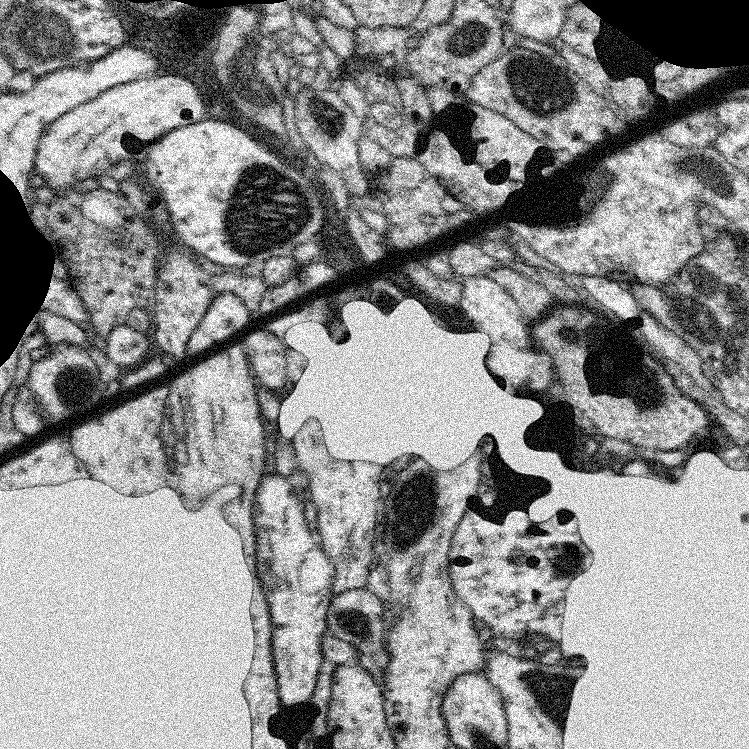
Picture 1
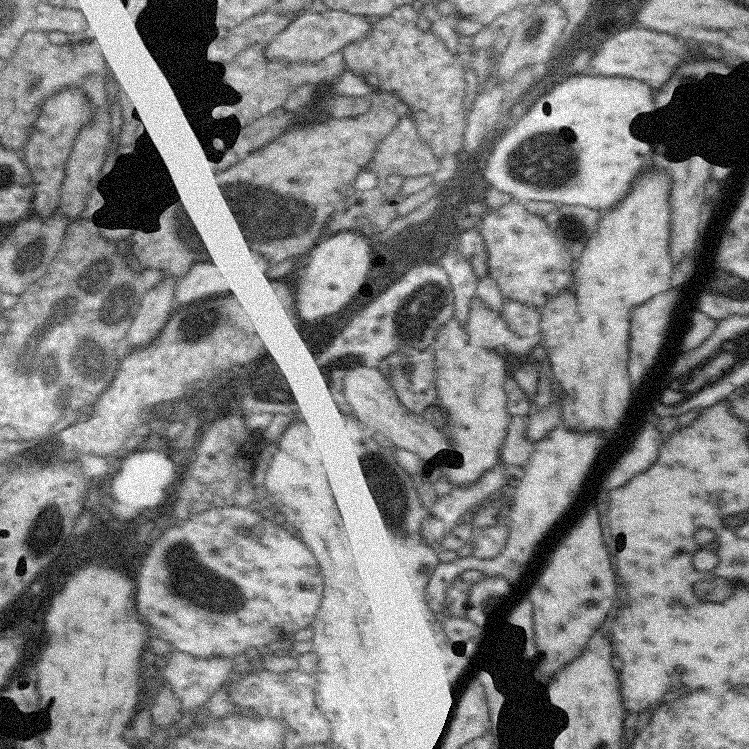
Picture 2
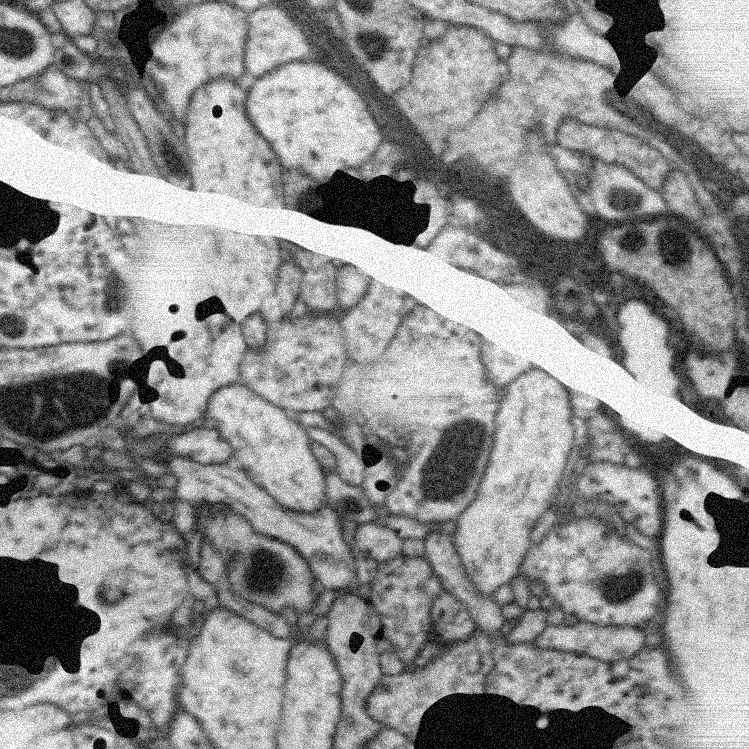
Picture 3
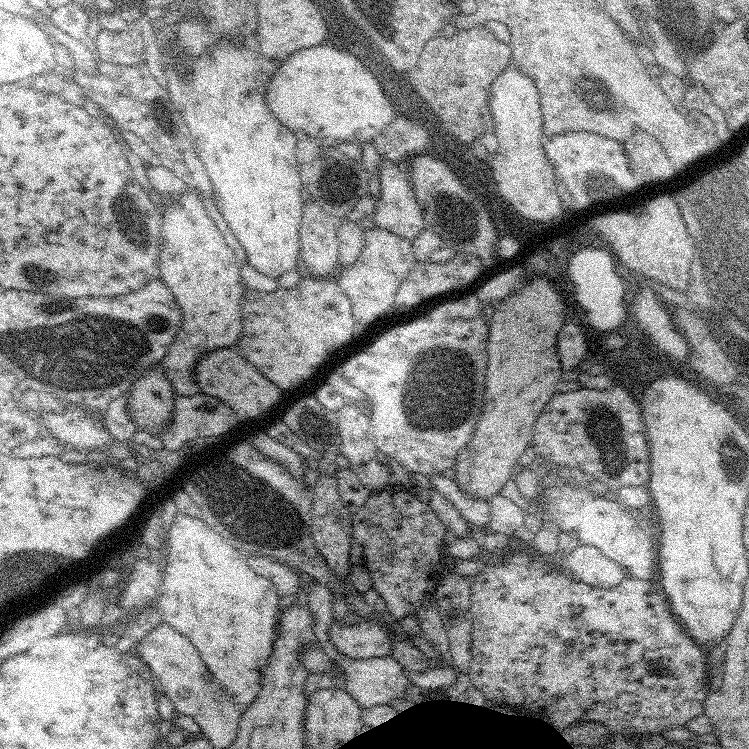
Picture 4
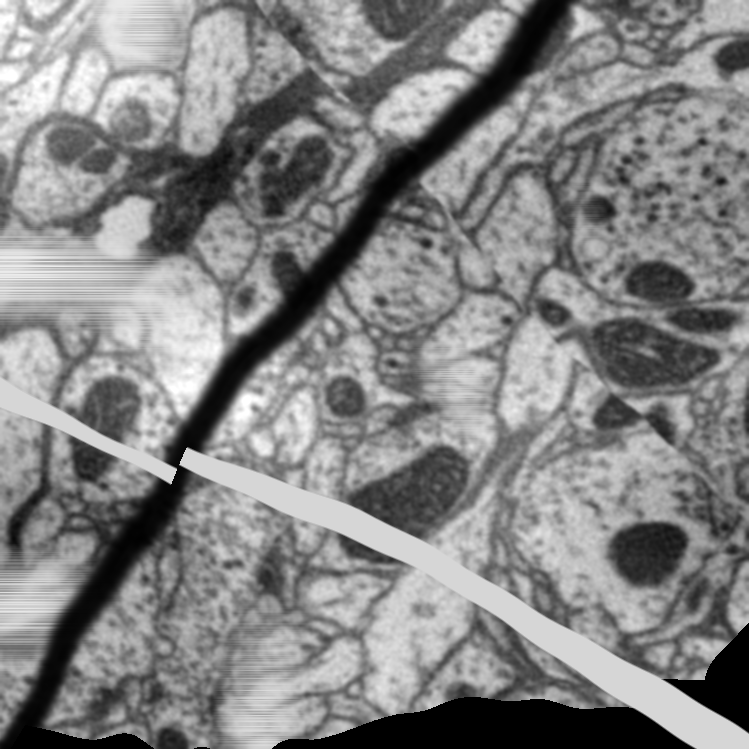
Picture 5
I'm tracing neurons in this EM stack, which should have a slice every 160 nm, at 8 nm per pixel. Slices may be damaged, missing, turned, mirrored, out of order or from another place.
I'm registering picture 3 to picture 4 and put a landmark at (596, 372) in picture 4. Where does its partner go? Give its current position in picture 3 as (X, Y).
(635, 442)

